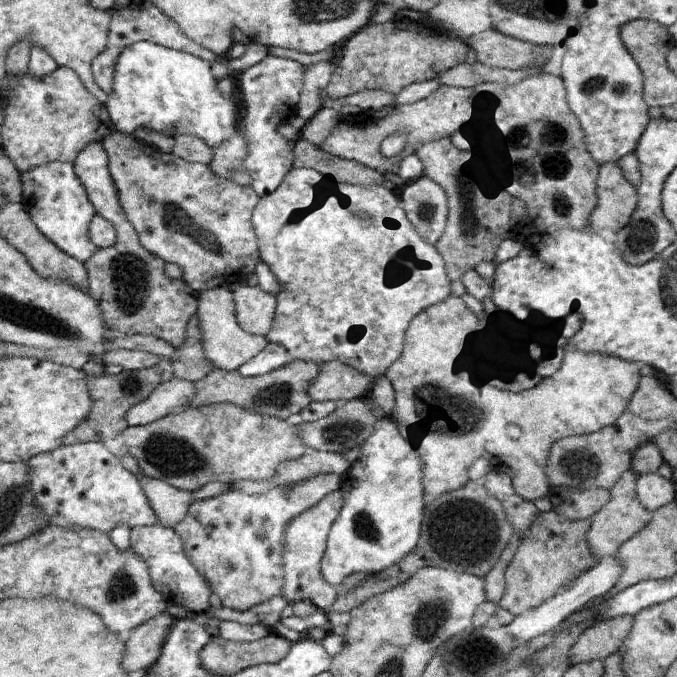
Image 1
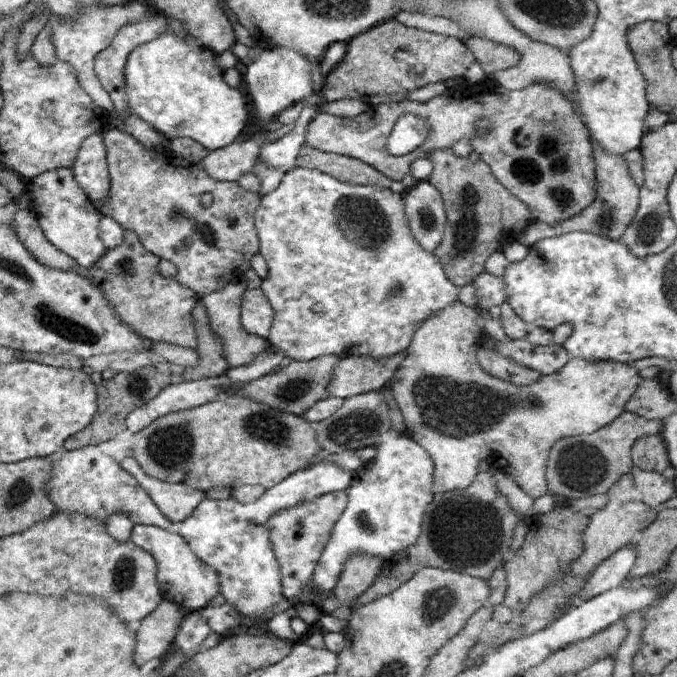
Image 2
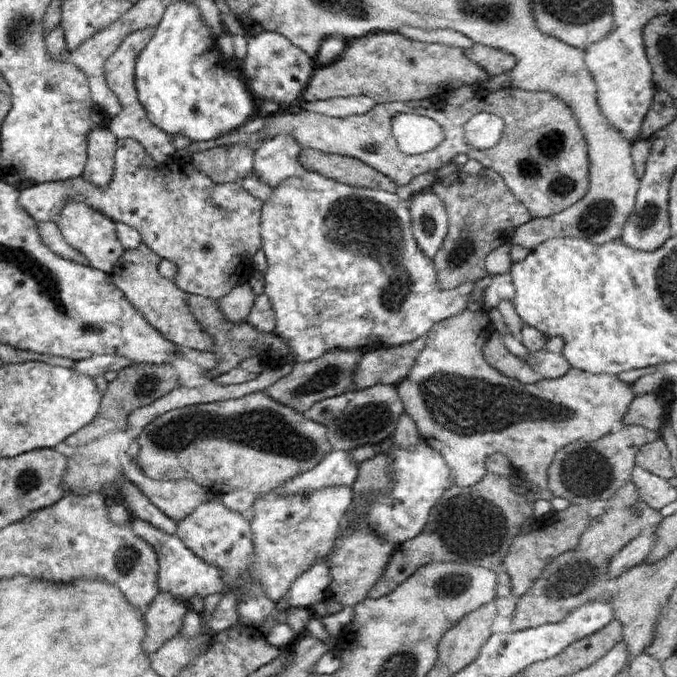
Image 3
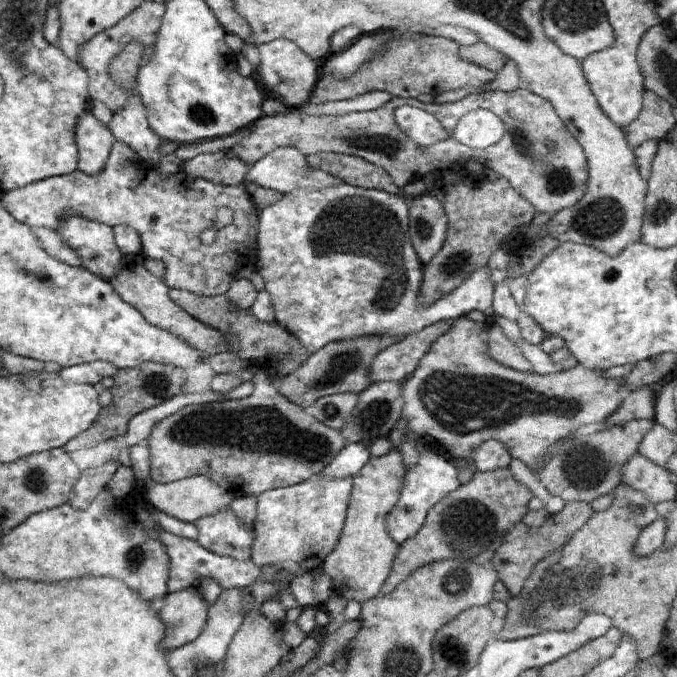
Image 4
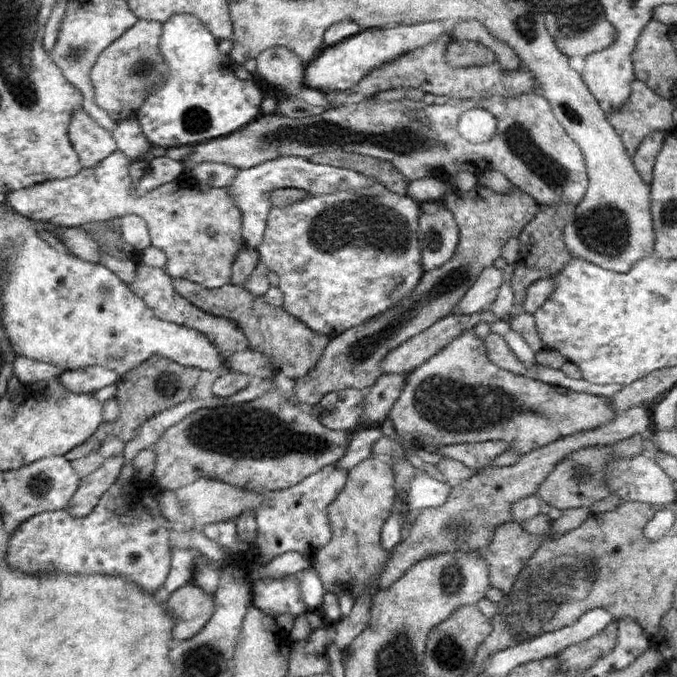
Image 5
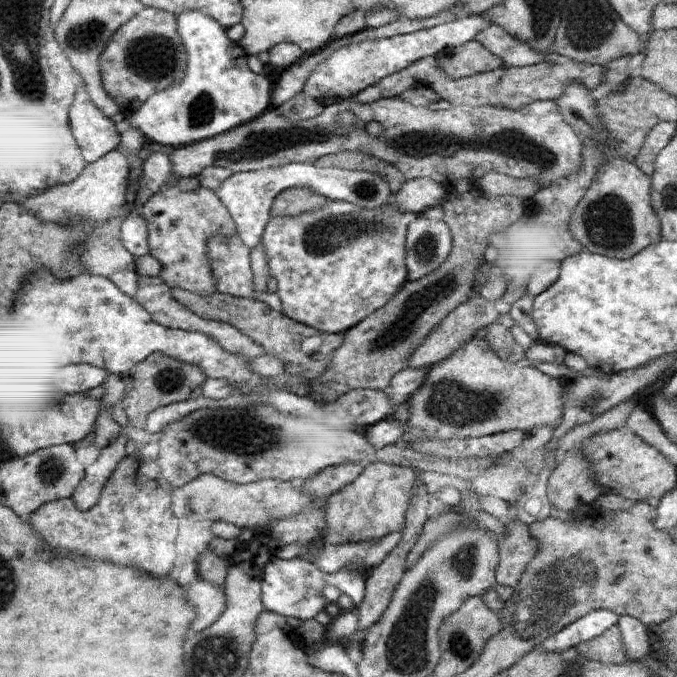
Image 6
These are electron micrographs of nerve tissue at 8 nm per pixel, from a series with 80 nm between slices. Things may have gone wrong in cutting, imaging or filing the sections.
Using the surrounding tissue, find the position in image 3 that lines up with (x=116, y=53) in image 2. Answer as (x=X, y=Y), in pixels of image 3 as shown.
(x=119, y=57)

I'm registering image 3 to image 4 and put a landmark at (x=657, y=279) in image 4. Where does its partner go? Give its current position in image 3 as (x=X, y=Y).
(x=646, y=282)

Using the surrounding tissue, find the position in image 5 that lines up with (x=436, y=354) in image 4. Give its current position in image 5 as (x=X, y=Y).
(x=431, y=355)

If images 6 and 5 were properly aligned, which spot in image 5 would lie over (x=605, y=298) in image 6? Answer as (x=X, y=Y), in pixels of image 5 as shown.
(x=609, y=313)

